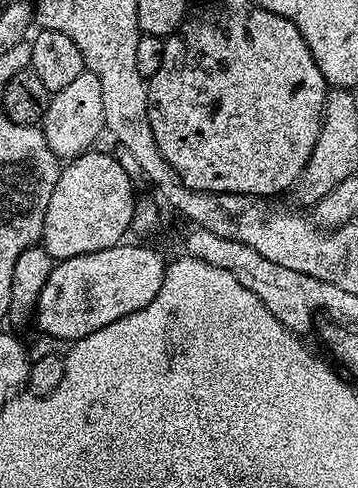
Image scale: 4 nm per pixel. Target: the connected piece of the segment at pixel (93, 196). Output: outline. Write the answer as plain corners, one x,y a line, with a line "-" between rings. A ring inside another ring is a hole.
88,152
72,158
59,171
59,179
49,196
49,208
45,208
45,224
41,244
49,252
49,256
56,260
81,256
89,252
104,250
110,246
120,245
123,237
128,237
137,191
132,186
125,168
116,160
114,153
95,154

